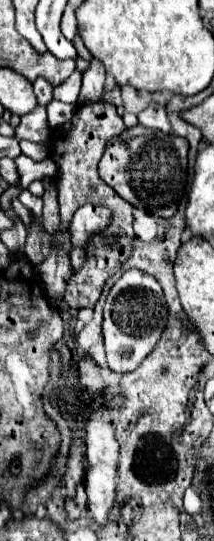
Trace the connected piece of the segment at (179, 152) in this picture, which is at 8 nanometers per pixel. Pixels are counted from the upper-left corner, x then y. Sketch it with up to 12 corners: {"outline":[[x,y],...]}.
{"outline":[[142,125],[110,139],[100,179],[172,217],[188,141]]}

